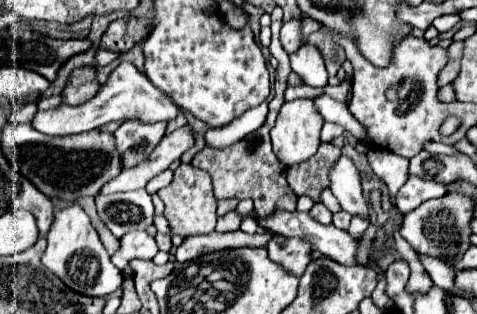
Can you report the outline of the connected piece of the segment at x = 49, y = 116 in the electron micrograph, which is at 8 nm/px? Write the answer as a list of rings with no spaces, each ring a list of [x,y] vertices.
[[[122,61],[108,77],[104,85],[100,85],[96,97],[92,101],[86,101],[82,105],[70,107],[60,105],[60,109],[54,111],[38,111],[32,127],[46,133],[46,135],[72,135],[72,133],[84,133],[92,131],[100,125],[106,125],[110,121],[144,121],[144,123],[156,123],[156,121],[172,121],[180,109],[174,105],[172,99],[168,99],[160,89],[156,89],[148,77],[136,69],[132,63]]]

